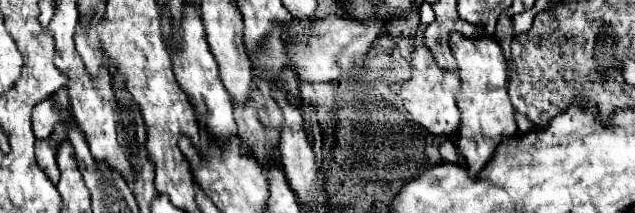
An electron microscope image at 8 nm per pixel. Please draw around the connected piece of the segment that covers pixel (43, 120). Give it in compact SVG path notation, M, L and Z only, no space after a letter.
M43 100L41 104L37 104L37 108L33 108L33 132L37 140L47 138L53 132L55 124L59 122L61 122L61 116L53 112L53 106L49 100Z

